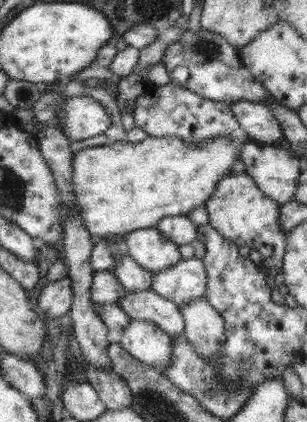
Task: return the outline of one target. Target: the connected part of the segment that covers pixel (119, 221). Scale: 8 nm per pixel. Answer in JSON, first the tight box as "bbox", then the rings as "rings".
{"bbox":[72,134,239,238],"rings":[[[220,134],[196,143],[176,136],[148,136],[139,142],[111,141],[78,150],[72,159],[72,186],[84,226],[102,238],[109,233],[128,234],[136,229],[154,228],[162,217],[186,216],[192,209],[206,206],[217,191],[218,181],[231,175],[234,163],[239,161],[239,149],[232,136]]]}

